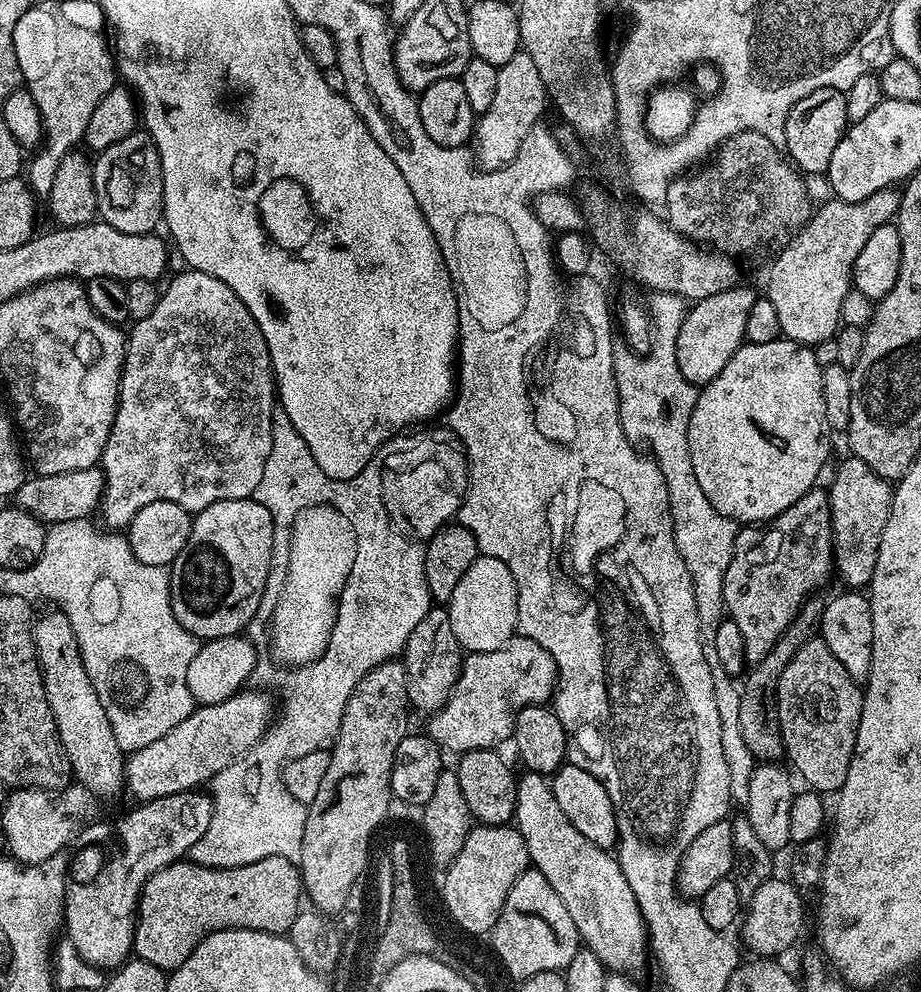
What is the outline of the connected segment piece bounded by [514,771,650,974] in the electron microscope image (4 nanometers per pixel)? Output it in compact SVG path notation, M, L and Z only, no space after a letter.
M525 771L523 775L516 782L514 827L526 842L531 867L554 886L562 906L570 910L583 947L598 954L609 973L632 974L628 972L649 959L648 927L638 910L634 890L630 890L630 882L622 874L619 859L574 830L554 798L551 783L541 773Z

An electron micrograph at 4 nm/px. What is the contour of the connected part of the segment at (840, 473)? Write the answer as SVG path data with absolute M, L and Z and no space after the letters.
M849 455L847 459L837 466L832 476L832 488L827 489L832 515L834 572L848 583L845 585L849 589L864 590L872 583L882 530L886 530L886 518L890 518L894 488L857 456Z

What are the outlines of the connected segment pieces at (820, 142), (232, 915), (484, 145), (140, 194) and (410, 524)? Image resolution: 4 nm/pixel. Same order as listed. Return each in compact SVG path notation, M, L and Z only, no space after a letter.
M823 88L806 94L790 110L784 123L783 151L787 159L801 173L808 172L827 173L830 166L830 157L834 155L834 146L843 138L849 126L846 114L846 95L839 88Z
M281 856L237 868L207 868L191 862L166 866L148 877L138 897L133 953L154 966L171 970L182 966L212 932L245 928L275 936L287 934L299 914L299 881L299 867Z
M522 50L516 52L514 58L510 58L510 62L498 68L496 73L498 83L494 85L490 110L479 113L474 129L474 160L484 170L505 168L518 154L526 134L530 134L530 130L541 123L540 115L544 112L544 104L546 108L544 83L538 74L538 66L530 62L530 54Z
M137 130L112 144L93 161L97 213L103 223L123 233L148 233L161 221L164 206L161 160L148 133Z
M447 426L434 428L412 446L392 453L388 458L388 468L386 464L387 472L381 479L381 500L393 527L409 539L427 540L432 537L457 515L460 502L468 488L468 466L462 443Z

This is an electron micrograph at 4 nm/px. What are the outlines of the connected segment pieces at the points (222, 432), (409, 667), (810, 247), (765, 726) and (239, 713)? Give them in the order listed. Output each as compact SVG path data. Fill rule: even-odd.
M183 270L165 288L162 288L154 310L146 318L135 321L131 325L124 346L124 369L120 371L120 396L116 399L116 417L104 447L102 467L104 470L104 494L100 499L98 516L104 519L103 527L108 530L127 529L128 523L142 510L142 506L150 506L150 502L178 502L190 513L198 513L206 506L223 500L247 500L255 497L258 482L262 480L262 470L266 470L266 458L270 458L272 445L272 410L274 407L274 377L272 363L266 346L266 338L262 338L262 330L258 330L258 322L246 310L242 298L226 286L218 278L205 272Z
M445 607L430 608L426 617L411 631L410 638L404 644L402 663L406 670L409 703L415 709L424 710L426 714L439 711L460 676L462 663L462 649L450 628L449 614Z
M895 187L878 190L862 202L829 201L821 208L819 205L794 239L775 253L776 261L768 272L766 295L774 302L781 333L809 346L835 337L841 327L842 298L852 288L852 267L858 253L870 234L889 223L900 210L900 192Z
M813 594L804 601L800 613L786 626L786 630L770 646L770 654L762 658L762 662L751 665L747 669L740 688L741 705L739 707L739 721L741 722L741 736L745 739L749 752L760 762L780 762L785 759L784 739L780 737L780 719L776 713L776 691L778 690L778 678L782 670L798 654L798 650L806 642L817 639L822 614L824 613L825 597L820 594Z
M241 690L217 704L199 705L185 720L178 722L178 726L162 734L162 738L135 749L124 761L124 783L127 791L132 791L133 801L143 802L166 798L179 792L191 792L207 785L218 773L226 770L226 766L237 763L244 753L249 752L257 741L264 737L274 716L272 704L268 701L269 693L264 690L256 691L260 692Z

